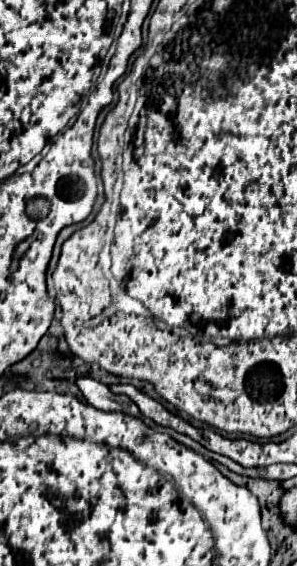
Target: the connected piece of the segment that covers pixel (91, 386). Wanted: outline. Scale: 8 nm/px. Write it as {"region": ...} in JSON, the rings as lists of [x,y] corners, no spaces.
{"region":[[[80,377],[76,381],[76,385],[80,387],[82,395],[86,397],[86,401],[92,407],[96,407],[100,411],[122,411],[122,413],[128,413],[132,417],[142,419],[142,413],[140,413],[138,405],[130,397],[126,397],[126,395],[112,393],[108,385],[100,383],[100,381],[94,381],[90,377]]]}

